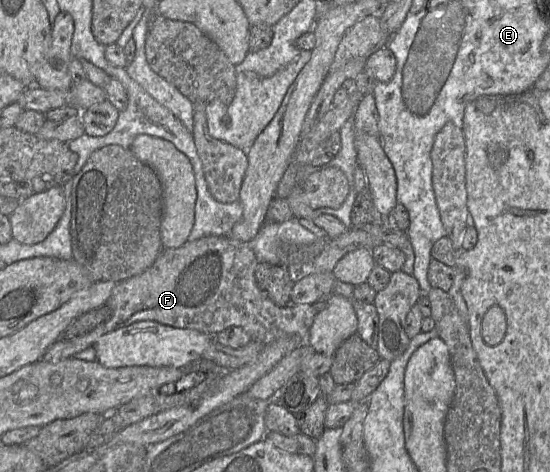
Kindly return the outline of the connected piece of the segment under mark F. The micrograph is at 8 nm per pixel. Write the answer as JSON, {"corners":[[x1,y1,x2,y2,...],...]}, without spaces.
{"corners":[[227,235,207,236,207,237,197,239,195,241,191,241,191,242,187,241,178,248,164,249,159,254,159,256,157,257,153,265,149,267,147,270,145,270,141,274,132,276,116,284,115,288,112,291,111,296,106,302,106,305,111,310,111,316,109,317,109,319,100,323,98,326,96,326,90,332,88,332,87,334,83,336,76,337,73,339,59,338,46,350,41,360,46,361,46,362,55,363,62,359,73,357,76,353,84,349,87,349,88,347,92,347,102,335,112,332,116,329,128,326,137,321,156,321,161,324,169,325,175,328,198,330,208,335,216,335,219,332,229,327,240,327,251,336,252,341,258,341,263,344,274,342,278,340,279,338,287,337,289,335,300,335,302,338,305,338,305,342,306,342,306,338,307,338,309,329,316,315,316,311,313,308,312,304,288,304,287,306,277,306,276,304,274,304,268,297,266,297,261,292,261,290,257,286,257,283,255,280,255,269,258,263,259,261,256,257,256,254,251,248,249,243,244,243,239,240,232,239]]}

